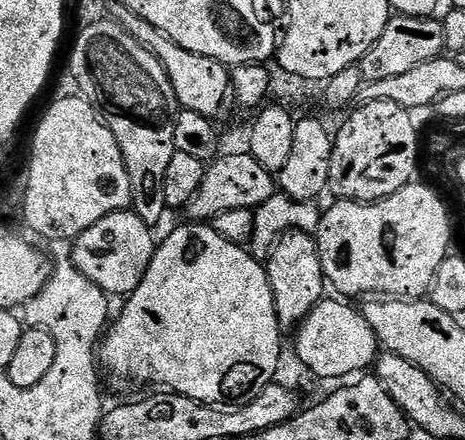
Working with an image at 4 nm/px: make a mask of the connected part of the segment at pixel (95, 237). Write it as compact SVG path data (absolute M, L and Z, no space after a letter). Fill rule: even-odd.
M132 209L120 210L108 214L99 224L87 228L73 242L73 263L99 288L103 288L110 296L122 294L128 296L143 280L147 268L153 259L155 249L154 231Z

